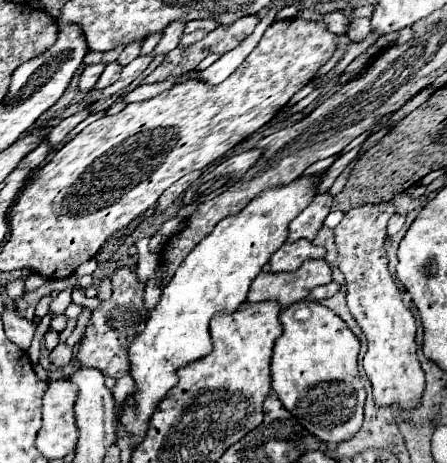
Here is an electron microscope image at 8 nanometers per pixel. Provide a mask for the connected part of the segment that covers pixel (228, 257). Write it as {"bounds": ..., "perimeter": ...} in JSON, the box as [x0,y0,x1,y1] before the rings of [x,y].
{"bounds":[120,175,322,445],"perimeter":[[[322,175],[300,177],[290,185],[262,191],[262,195],[252,199],[252,203],[240,215],[222,219],[214,231],[188,253],[170,283],[162,289],[158,305],[148,315],[146,329],[128,347],[128,375],[134,379],[134,391],[128,395],[122,407],[124,411],[120,413],[120,425],[124,427],[132,445],[142,443],[154,407],[158,407],[162,395],[166,395],[178,383],[176,371],[212,351],[208,331],[210,319],[216,313],[234,313],[244,303],[254,275],[258,275],[270,255],[284,245],[288,223],[308,207],[320,181]]]}

